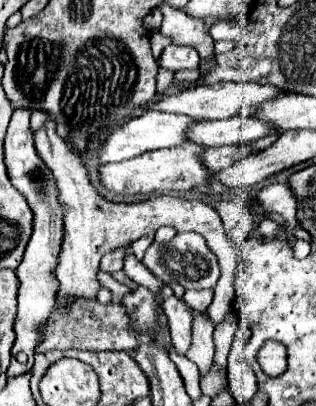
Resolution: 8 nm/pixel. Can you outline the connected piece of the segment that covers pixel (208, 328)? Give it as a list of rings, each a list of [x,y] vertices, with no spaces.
[[[194,312],[192,348],[188,350],[186,358],[190,358],[192,362],[196,362],[196,366],[200,368],[200,374],[202,374],[202,376],[210,370],[212,358],[214,358],[214,340],[212,340],[212,332],[214,332],[212,320],[208,320],[208,318],[204,318],[202,314]]]

